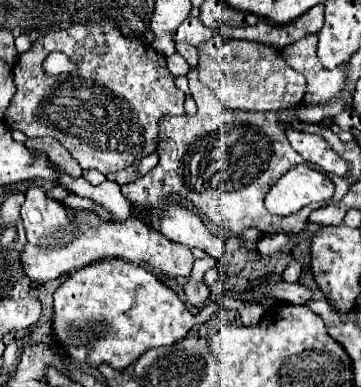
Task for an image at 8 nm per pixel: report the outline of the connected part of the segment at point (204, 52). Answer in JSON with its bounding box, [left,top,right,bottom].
[199,37,305,111]

